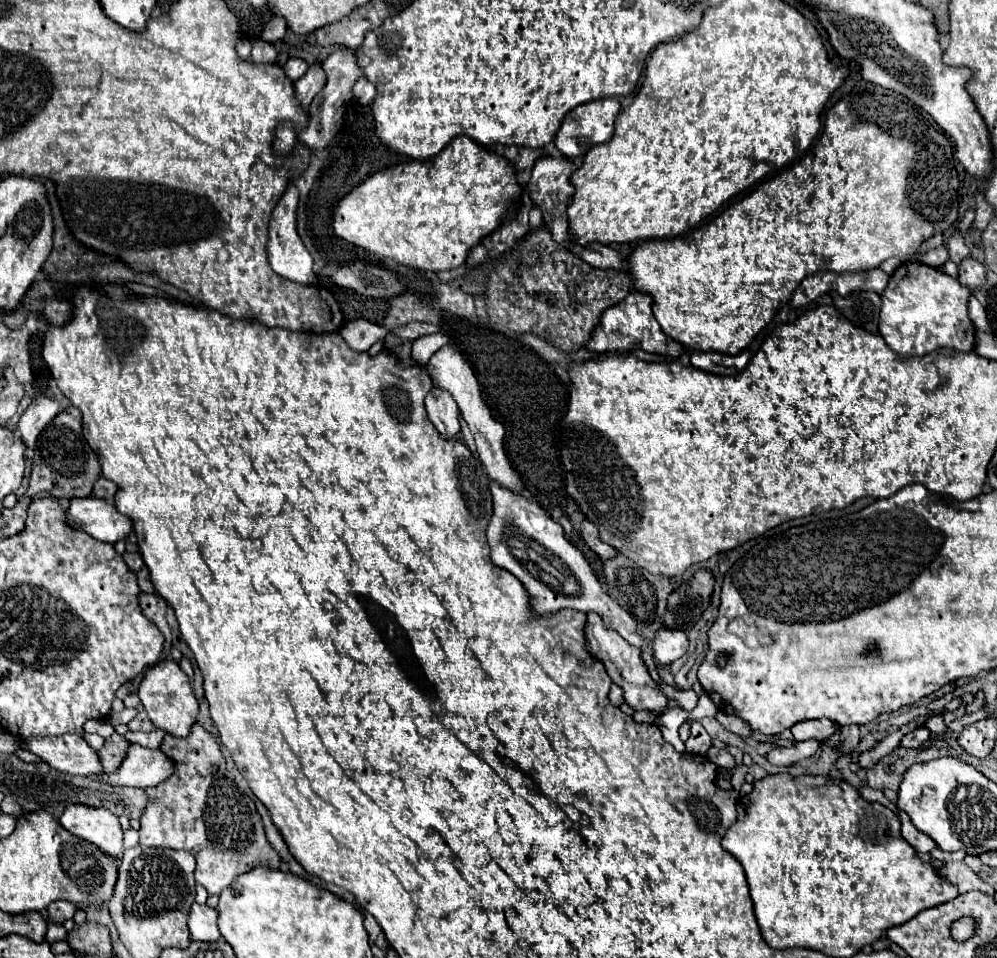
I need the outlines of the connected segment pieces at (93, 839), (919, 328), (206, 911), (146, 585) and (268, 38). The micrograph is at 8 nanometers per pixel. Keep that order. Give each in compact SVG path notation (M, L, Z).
M72 805L64 809L60 823L72 835L96 845L110 859L118 859L124 851L122 827L118 817L108 809Z
M918 261L902 263L880 297L882 311L878 331L896 353L920 357L942 347L966 353L974 349L976 327L968 317L970 289L944 271Z
M194 903L190 909L188 917L188 929L194 941L218 941L218 911L208 907L208 905L198 905Z
M142 567L142 569L138 571L138 585L140 585L140 589L142 589L144 593L154 593L154 585L152 585L152 581L150 581L148 567Z
M274 16L266 23L261 33L261 38L267 43L274 43L283 39L287 30L286 21L280 16Z

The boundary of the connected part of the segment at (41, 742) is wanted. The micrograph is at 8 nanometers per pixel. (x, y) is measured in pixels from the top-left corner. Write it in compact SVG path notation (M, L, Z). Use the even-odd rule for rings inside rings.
M66 735L66 737L36 737L30 741L22 741L22 747L36 753L42 761L46 761L50 767L70 773L70 775L102 775L102 763L98 753L84 741L84 737L78 735Z

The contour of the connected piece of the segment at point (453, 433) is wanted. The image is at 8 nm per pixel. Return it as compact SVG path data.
M432 389L426 395L426 411L434 427L444 439L462 439L460 421L458 421L458 407L450 393L442 389Z

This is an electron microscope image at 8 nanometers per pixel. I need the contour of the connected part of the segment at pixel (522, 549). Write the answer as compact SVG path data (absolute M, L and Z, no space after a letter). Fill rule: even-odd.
M490 481L490 493L492 493L492 517L490 517L486 535L488 535L492 563L500 569L510 571L514 577L522 581L522 585L526 585L532 597L534 611L538 615L554 613L564 607L572 607L584 613L596 611L604 621L610 623L612 629L616 629L632 647L640 651L640 657L644 659L656 684L664 683L654 670L653 642L636 631L636 621L632 619L628 611L624 611L608 593L602 593L602 585L594 577L588 561L564 537L562 527L556 521L552 521L550 515L542 507L538 507L534 501L502 487L496 481Z

